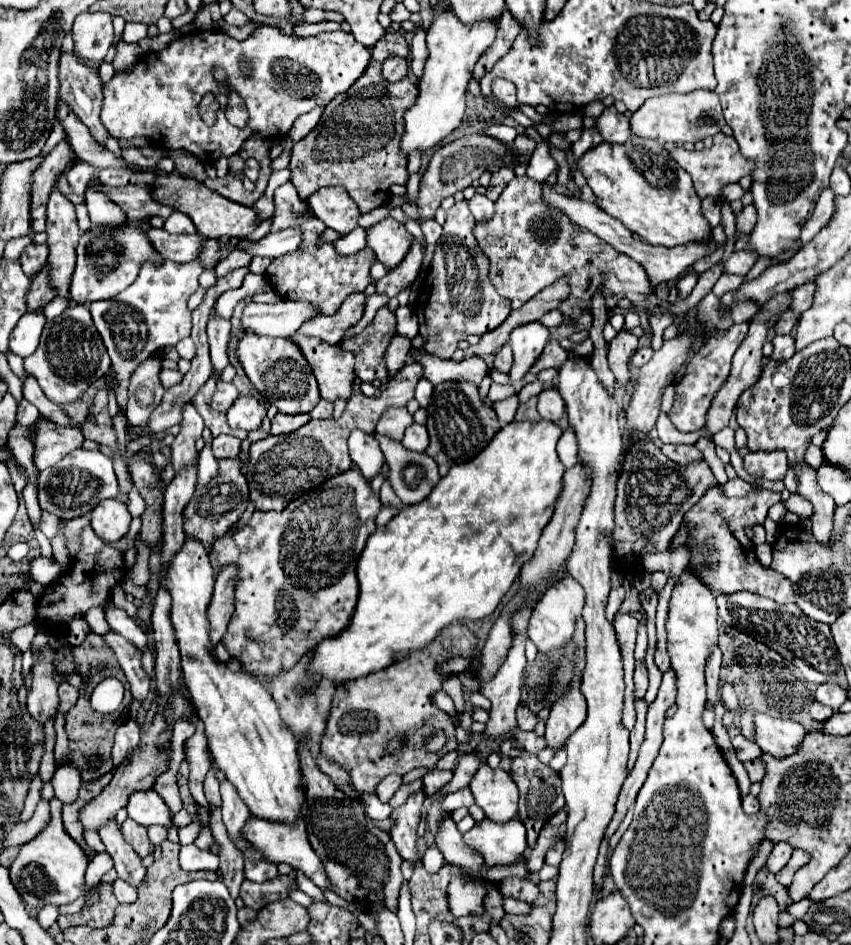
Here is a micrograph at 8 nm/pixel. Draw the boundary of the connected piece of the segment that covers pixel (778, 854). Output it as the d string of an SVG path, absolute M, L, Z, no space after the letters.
M787 842L775 844L775 848L773 848L773 852L771 852L769 860L767 860L767 870L769 872L779 872L789 862L791 854L793 854L793 846L791 844L787 844Z

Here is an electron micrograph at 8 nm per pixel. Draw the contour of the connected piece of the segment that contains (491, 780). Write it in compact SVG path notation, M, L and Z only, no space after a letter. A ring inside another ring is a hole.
M483 764L473 776L469 788L489 820L509 822L517 816L517 784L505 770Z

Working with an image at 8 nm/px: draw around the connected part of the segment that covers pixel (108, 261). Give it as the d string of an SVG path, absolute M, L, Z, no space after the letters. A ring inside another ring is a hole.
M129 222L123 226L123 230L105 230L105 226L95 226L85 232L77 246L77 262L69 286L71 302L91 304L95 300L109 300L133 284L145 258L161 262L163 258L157 256L157 250L153 250L153 246L149 246L149 240L145 238L147 228L149 224L133 226Z

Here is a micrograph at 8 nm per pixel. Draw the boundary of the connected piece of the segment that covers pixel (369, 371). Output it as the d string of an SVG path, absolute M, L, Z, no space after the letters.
M383 306L377 310L373 322L363 330L361 336L341 342L341 348L355 354L355 376L365 382L373 382L379 378L383 384L387 382L389 374L385 368L383 354L389 346L389 338L395 332L395 318L393 312Z

